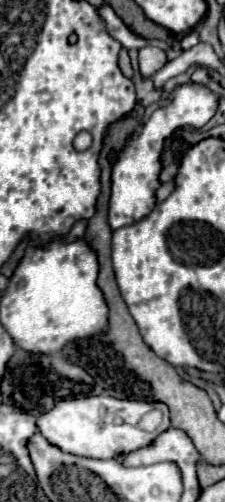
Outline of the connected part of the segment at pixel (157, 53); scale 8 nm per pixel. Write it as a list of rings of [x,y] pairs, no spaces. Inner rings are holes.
[[[156,46],[140,48],[138,58],[140,58],[140,72],[146,78],[150,78],[156,70],[160,70],[166,64],[166,52],[162,48],[156,48]]]

